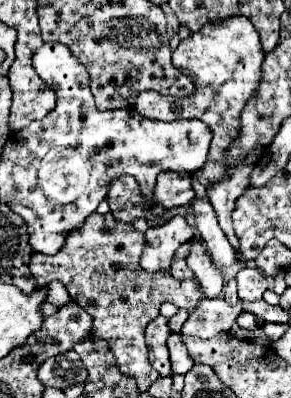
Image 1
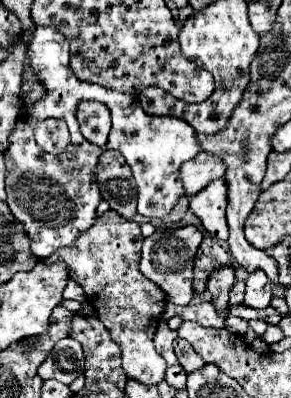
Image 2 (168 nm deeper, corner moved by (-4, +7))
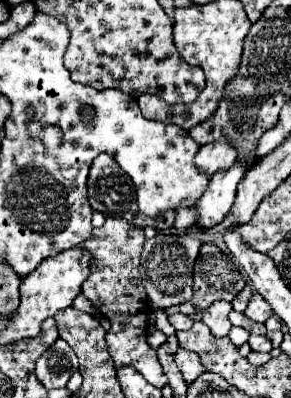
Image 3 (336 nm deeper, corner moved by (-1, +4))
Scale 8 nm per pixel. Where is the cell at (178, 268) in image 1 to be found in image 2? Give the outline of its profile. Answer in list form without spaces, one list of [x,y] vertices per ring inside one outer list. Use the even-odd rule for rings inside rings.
[[[205,237],[199,245],[199,253],[195,255],[195,267],[193,267],[193,291],[195,293],[201,293],[205,289],[205,283],[209,277],[207,271],[219,265],[235,265],[235,259],[221,243],[217,243],[211,237]]]

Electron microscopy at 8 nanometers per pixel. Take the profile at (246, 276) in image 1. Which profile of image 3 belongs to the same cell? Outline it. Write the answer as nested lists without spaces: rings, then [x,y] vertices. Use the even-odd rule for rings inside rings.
[[[254,294],[254,298],[250,300],[248,308],[244,310],[244,314],[246,314],[250,320],[254,320],[254,322],[264,324],[264,322],[274,314],[274,312],[272,312],[272,308],[268,308],[268,304],[266,304],[266,300],[264,300],[262,296]]]

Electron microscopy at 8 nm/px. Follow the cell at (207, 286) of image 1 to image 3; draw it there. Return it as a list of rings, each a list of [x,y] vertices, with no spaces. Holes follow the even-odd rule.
[[[216,302],[210,308],[202,312],[202,322],[212,330],[214,336],[228,336],[232,324],[228,320],[228,312],[232,310],[232,304],[228,302]]]

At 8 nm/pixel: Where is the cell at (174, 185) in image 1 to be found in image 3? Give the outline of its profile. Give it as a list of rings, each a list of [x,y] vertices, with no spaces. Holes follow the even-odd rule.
[[[218,140],[200,148],[200,152],[196,154],[196,166],[212,176],[218,170],[230,168],[236,162],[236,156],[236,146],[230,140]]]

